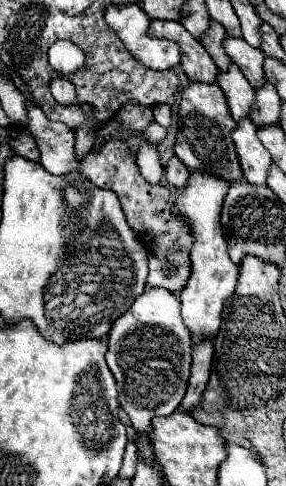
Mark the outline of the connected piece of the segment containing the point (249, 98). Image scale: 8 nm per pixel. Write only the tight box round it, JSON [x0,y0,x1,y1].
[219,64,255,122]

